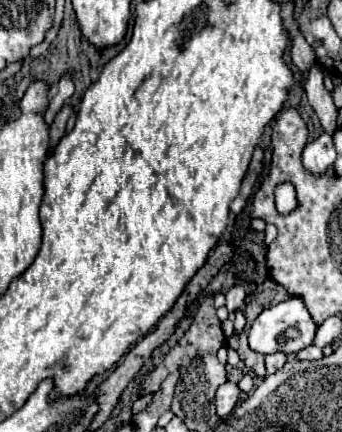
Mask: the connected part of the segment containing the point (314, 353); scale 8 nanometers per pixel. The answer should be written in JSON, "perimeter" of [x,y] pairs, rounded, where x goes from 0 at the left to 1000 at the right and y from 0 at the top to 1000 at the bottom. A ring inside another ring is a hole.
{"perimeter":[[[904,799],[904,803],[892,803],[886,813],[874,813],[868,826],[874,826],[874,831],[892,831],[892,836],[933,836],[933,831],[950,826],[950,822],[944,822],[944,813],[939,813],[933,803]]]}

